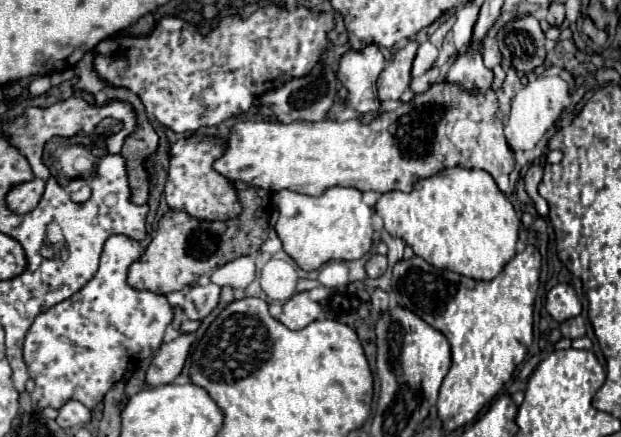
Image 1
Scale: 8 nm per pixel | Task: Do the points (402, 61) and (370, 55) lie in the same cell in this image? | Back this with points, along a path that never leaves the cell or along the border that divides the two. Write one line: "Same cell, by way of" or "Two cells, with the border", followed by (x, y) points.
Two cells, with the border (381, 102), (377, 96), (377, 80), (379, 79), (380, 73), (384, 70), (384, 67), (387, 65), (388, 57)

